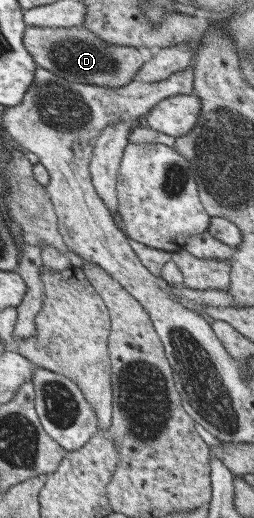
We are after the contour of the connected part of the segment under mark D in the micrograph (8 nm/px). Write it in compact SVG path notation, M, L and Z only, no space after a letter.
M82 25L71 28L28 26L24 43L34 56L37 66L68 82L121 87L135 79L143 65L143 58L137 48L103 42Z

